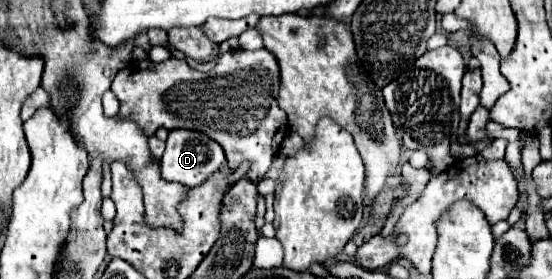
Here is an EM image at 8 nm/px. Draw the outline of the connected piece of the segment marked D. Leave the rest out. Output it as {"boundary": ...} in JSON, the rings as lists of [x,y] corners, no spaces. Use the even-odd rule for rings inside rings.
{"boundary":[[[170,131],[168,139],[166,139],[166,151],[160,161],[162,179],[180,183],[190,189],[202,185],[202,181],[212,177],[224,165],[226,165],[226,157],[224,157],[222,147],[198,131]]]}

